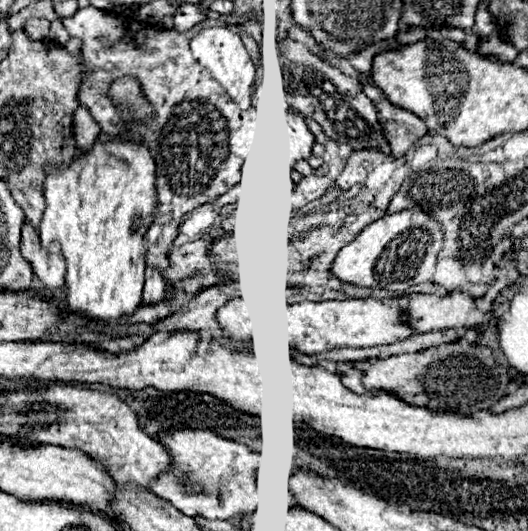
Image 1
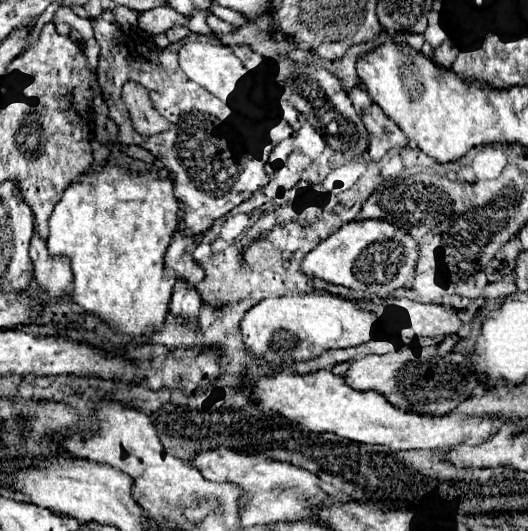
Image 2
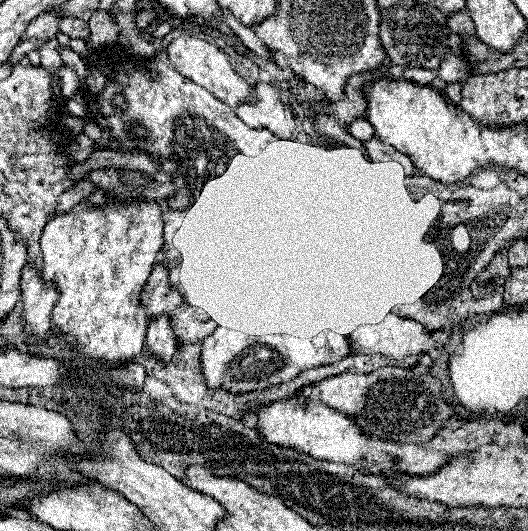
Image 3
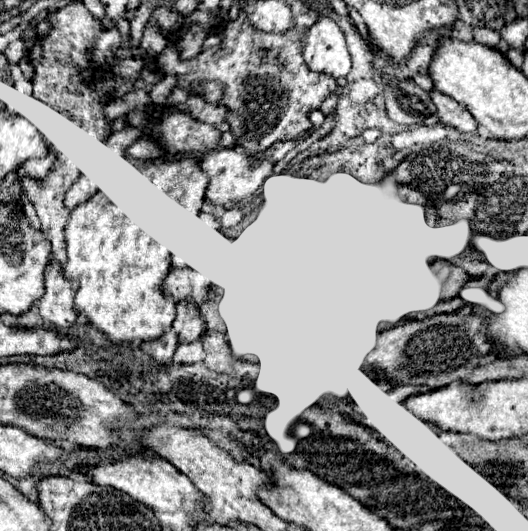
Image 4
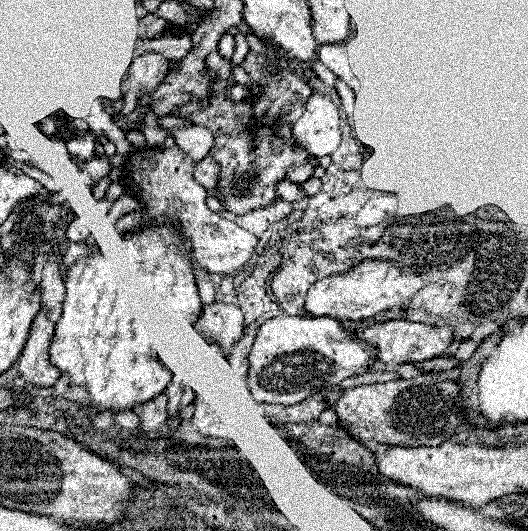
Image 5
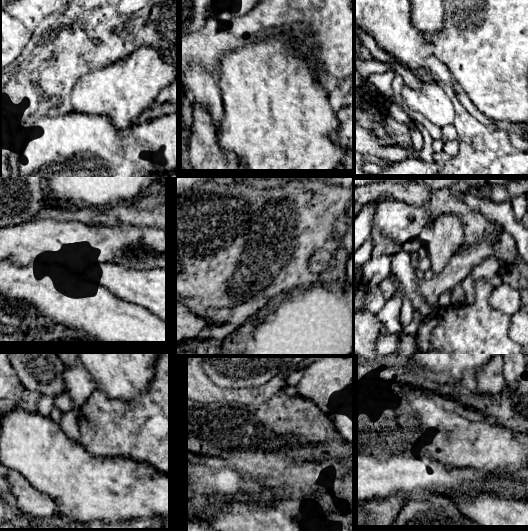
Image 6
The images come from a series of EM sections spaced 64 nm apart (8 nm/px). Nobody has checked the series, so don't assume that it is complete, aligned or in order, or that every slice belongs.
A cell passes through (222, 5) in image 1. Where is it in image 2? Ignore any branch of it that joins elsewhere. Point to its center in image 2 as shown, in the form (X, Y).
(219, 26)

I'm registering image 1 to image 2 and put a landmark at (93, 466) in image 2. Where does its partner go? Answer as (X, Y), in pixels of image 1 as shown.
(82, 459)

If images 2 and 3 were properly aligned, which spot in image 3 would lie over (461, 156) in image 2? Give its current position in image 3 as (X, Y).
(461, 171)

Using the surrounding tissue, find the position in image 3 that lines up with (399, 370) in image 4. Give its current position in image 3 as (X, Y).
(346, 419)

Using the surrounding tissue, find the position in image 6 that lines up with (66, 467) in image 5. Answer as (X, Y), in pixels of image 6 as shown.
(418, 414)

